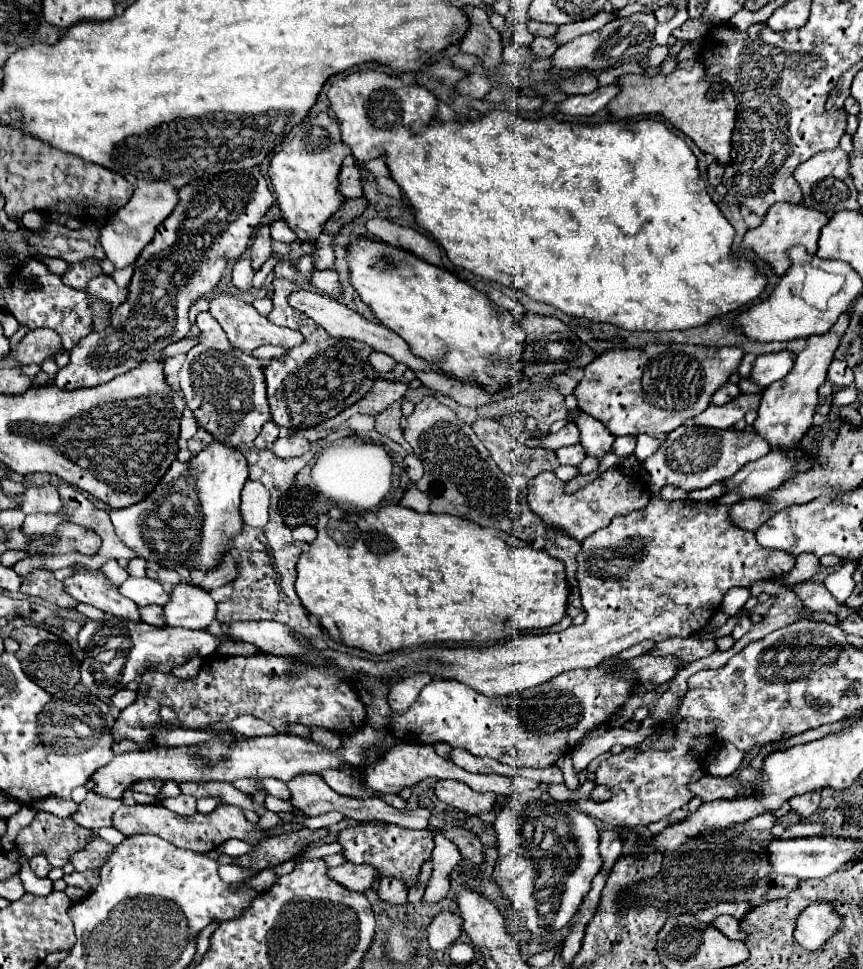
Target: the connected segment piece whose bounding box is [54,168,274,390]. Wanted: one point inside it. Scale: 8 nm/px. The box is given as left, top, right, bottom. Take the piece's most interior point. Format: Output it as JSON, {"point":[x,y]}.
{"point":[212,223]}

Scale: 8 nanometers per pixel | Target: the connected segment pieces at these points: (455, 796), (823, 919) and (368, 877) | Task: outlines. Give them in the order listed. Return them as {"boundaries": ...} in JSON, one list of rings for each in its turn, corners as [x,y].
{"boundaries":[[[[438,780],[434,786],[434,794],[438,796],[438,800],[474,816],[480,816],[482,812],[490,812],[496,802],[496,794],[474,792],[470,786],[456,780]]],[[[814,902],[798,916],[794,938],[800,946],[818,950],[840,928],[840,922],[840,916],[828,902]]],[[[344,862],[336,868],[328,870],[328,876],[336,882],[340,882],[344,888],[348,890],[356,890],[356,892],[364,892],[368,888],[372,888],[374,880],[376,880],[376,870],[368,864],[352,864],[352,862]]]]}

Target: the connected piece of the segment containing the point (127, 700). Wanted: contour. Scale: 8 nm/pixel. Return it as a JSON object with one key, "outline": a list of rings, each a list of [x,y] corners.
{"outline":[[[122,688],[120,692],[116,692],[114,696],[112,696],[112,702],[116,704],[116,708],[118,710],[124,710],[128,704],[132,704],[136,700],[136,692],[134,690],[130,690],[130,688]]]}

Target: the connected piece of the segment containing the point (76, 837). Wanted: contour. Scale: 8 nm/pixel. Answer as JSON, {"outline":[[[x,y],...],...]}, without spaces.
{"outline":[[[38,812],[32,820],[30,826],[22,828],[18,838],[16,838],[16,846],[28,856],[32,858],[34,854],[46,854],[48,862],[54,866],[54,868],[62,868],[70,858],[72,854],[80,852],[86,848],[86,844],[96,836],[94,830],[88,830],[88,828],[82,828],[78,826],[72,818],[58,818],[54,814],[48,814],[48,812]]]}

